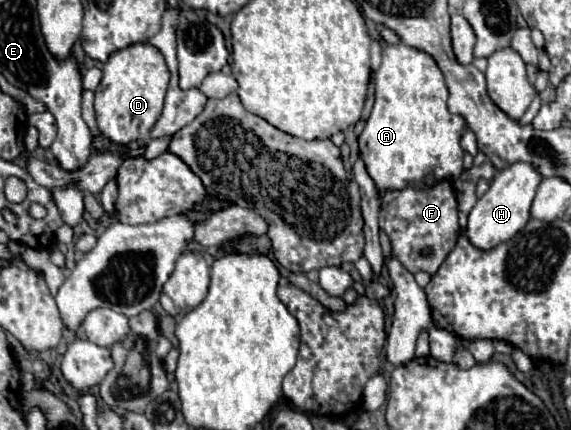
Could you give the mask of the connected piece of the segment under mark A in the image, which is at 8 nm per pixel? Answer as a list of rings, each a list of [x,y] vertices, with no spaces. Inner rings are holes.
[[[405,43],[385,45],[383,61],[375,75],[375,105],[359,135],[361,159],[379,191],[405,189],[407,183],[435,173],[437,181],[455,181],[463,173],[459,139],[465,121],[447,109],[449,91],[435,59]]]

